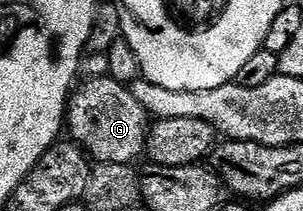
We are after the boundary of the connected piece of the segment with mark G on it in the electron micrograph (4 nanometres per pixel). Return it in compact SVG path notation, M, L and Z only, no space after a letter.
M108 75L97 77L93 81L76 88L68 98L67 114L65 116L67 131L71 133L70 138L79 144L88 156L96 164L101 163L130 163L136 162L135 158L146 146L146 136L149 130L149 116L139 101L130 93L130 88L119 83Z

